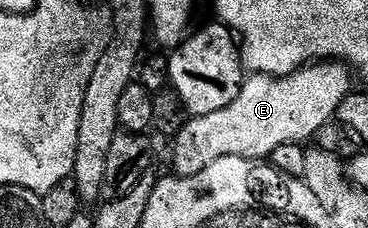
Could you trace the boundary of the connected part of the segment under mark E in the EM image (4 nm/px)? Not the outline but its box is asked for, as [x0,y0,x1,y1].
[173,60,352,178]

